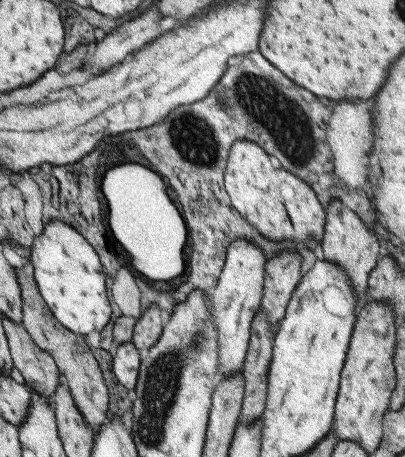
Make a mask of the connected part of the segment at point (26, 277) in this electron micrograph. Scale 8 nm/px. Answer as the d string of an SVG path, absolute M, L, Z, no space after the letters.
M25 263L21 267L17 267L16 274L22 301L22 326L30 335L32 342L53 358L60 373L59 383L64 384L72 392L73 401L81 415L84 416L85 423L89 427L94 427L94 430L98 429L103 425L103 419L107 413L107 387L103 385L97 361L93 359L89 347L83 343L83 337L79 337L79 334L63 327L52 315L51 309L40 295L34 279L32 263Z

